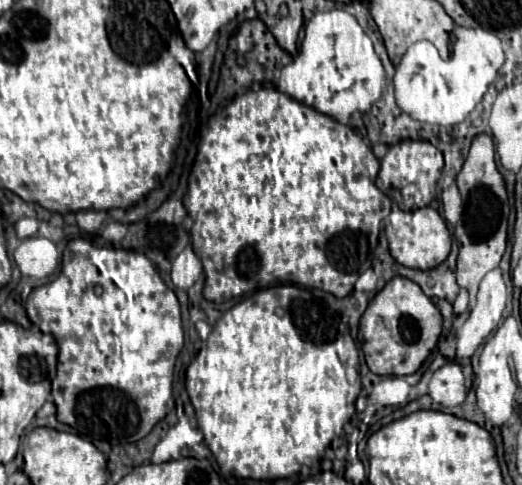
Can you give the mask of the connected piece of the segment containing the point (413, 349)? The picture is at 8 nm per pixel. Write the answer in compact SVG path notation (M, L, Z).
M393 277L369 303L359 325L365 363L375 375L411 375L427 359L441 335L441 313L421 287L405 277Z

